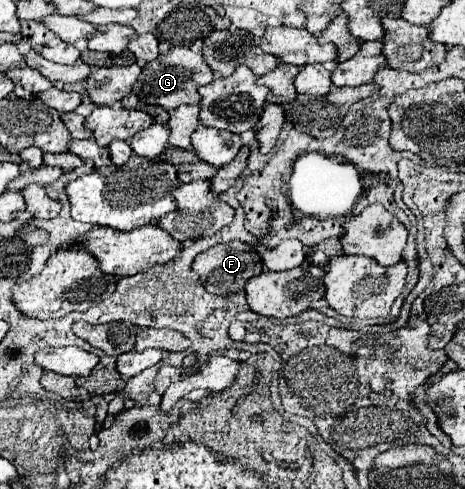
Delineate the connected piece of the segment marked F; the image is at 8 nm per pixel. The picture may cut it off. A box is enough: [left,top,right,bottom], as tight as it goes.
[192,240,264,296]

